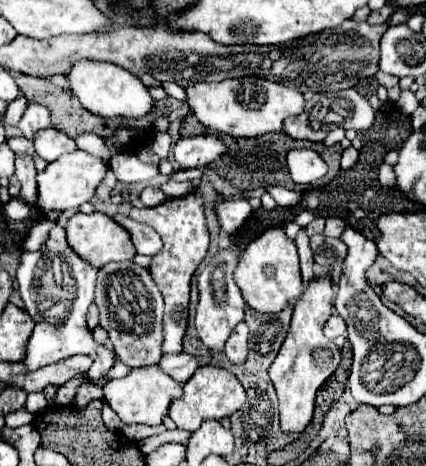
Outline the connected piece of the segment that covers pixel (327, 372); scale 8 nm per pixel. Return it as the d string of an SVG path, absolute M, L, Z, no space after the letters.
M330 274L314 276L312 282L306 284L304 294L294 306L288 336L268 370L270 380L278 394L280 424L284 432L304 432L304 428L310 424L314 414L314 398L318 388L334 374L334 370L340 364L338 346L322 334L326 320L332 316L332 308L334 308L332 296L334 296L334 290L332 290Z

